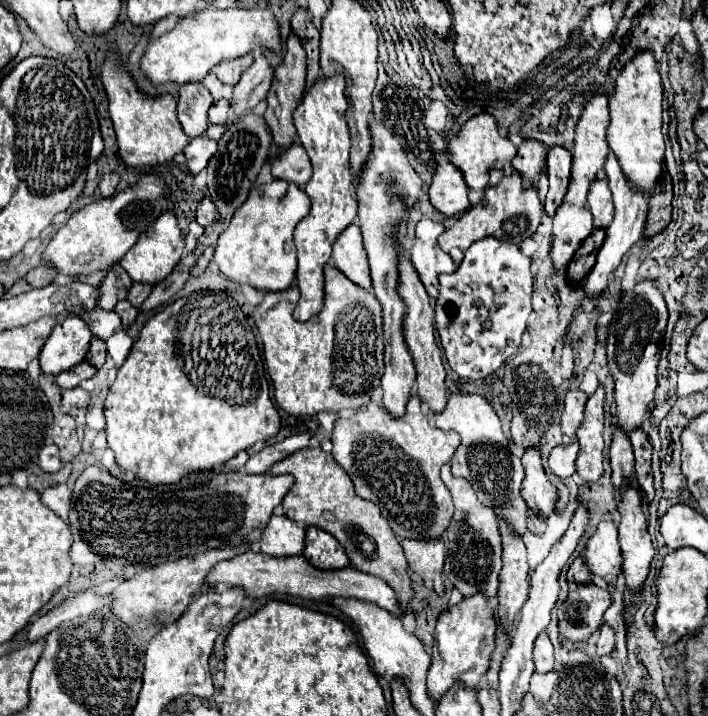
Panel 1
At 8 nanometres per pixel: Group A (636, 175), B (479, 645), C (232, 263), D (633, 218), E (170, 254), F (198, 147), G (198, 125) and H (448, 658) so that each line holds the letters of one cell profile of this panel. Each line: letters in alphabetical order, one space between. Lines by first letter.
A
B H
C
D
E
F
G

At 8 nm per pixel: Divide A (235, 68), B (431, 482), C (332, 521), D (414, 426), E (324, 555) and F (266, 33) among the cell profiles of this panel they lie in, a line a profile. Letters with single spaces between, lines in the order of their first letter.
A
B D
C
E
F

